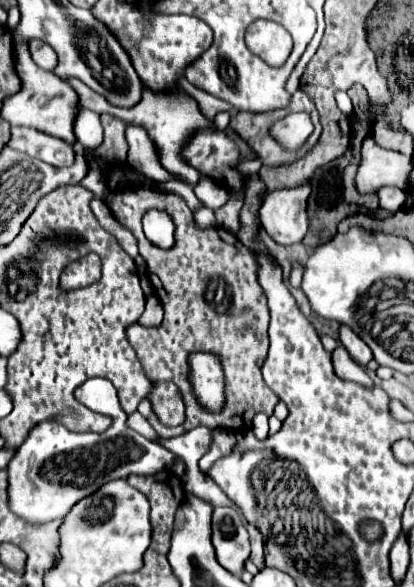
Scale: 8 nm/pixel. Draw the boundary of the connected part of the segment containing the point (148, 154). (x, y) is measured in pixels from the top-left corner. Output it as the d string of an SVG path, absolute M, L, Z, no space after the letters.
M133 124L127 126L127 144L129 144L127 164L133 170L145 174L145 178L149 178L157 184L163 184L163 182L169 182L169 180L183 182L177 176L171 176L171 172L167 172L163 168L163 164L159 164L159 154L155 152L151 138L141 128L135 128Z

